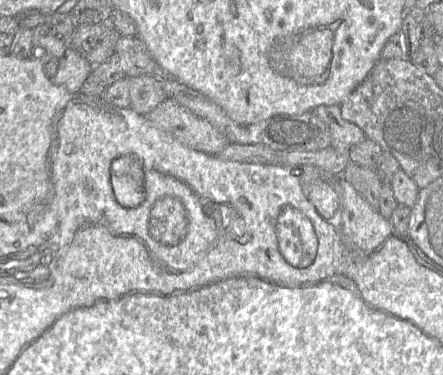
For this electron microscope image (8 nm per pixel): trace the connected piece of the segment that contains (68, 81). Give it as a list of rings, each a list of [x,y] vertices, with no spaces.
[[[67,47],[64,55],[59,59],[57,73],[51,80],[70,93],[79,93],[93,67],[80,53]]]

